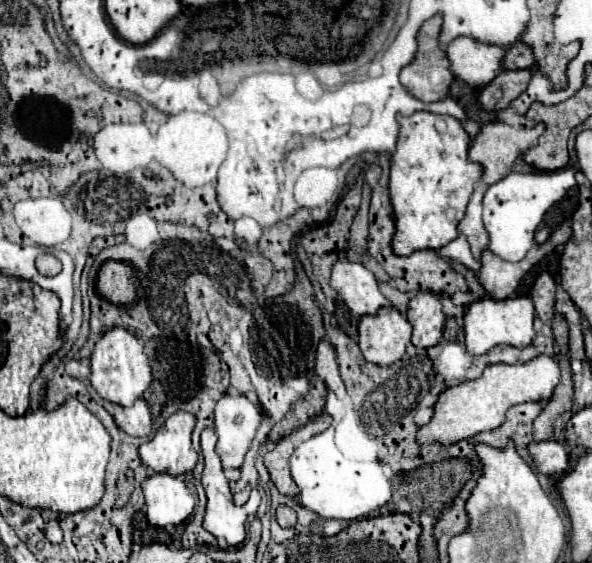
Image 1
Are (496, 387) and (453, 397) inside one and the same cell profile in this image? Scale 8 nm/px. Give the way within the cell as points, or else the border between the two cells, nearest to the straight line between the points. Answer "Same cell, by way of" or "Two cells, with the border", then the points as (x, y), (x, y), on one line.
Same cell, by way of (475, 401)

